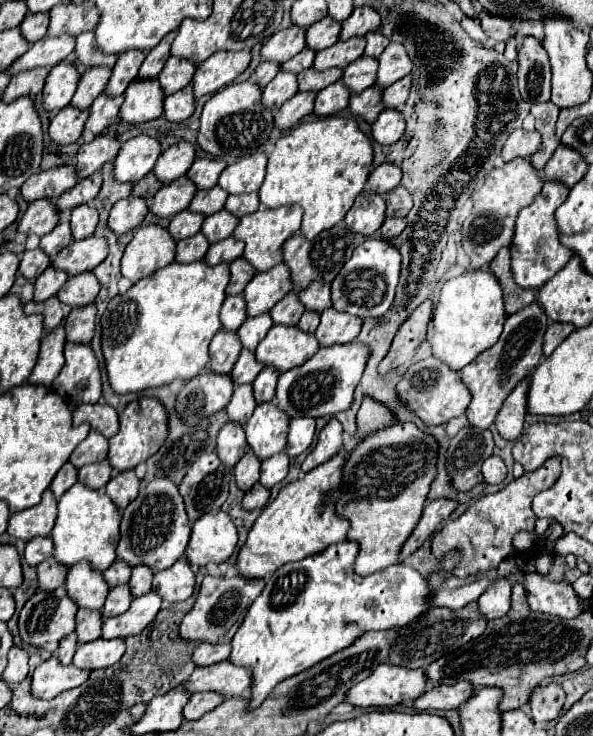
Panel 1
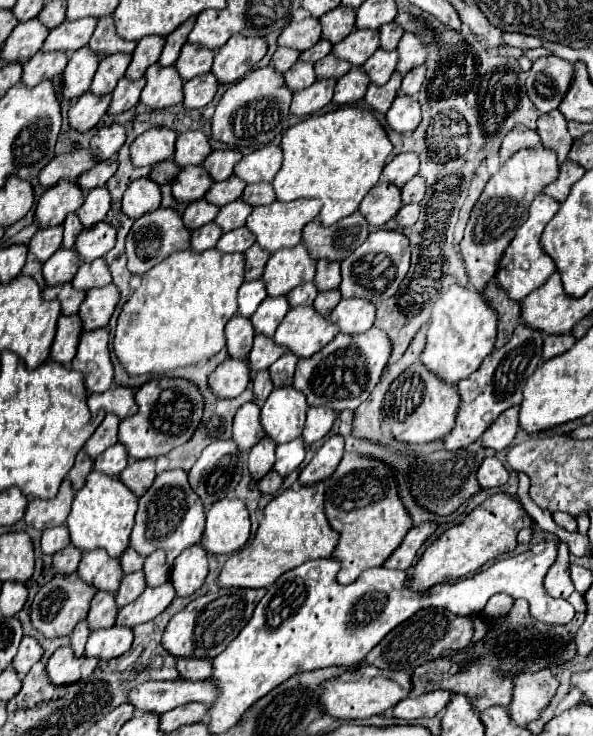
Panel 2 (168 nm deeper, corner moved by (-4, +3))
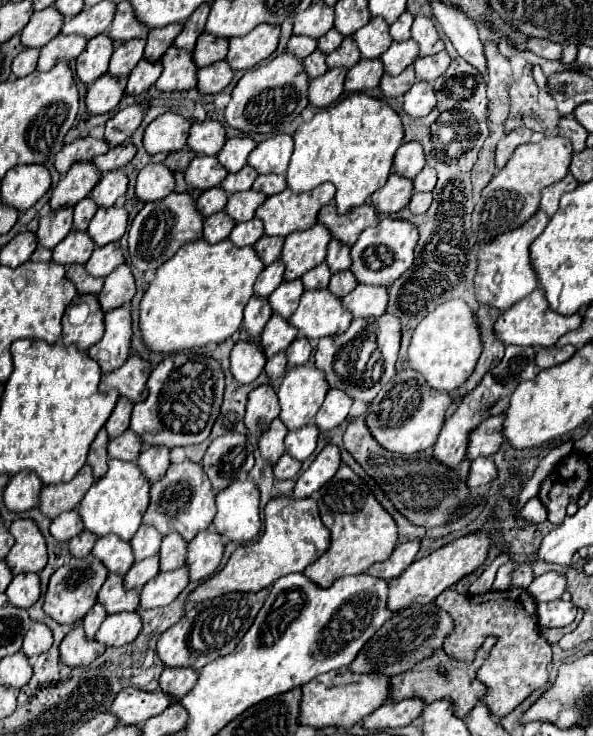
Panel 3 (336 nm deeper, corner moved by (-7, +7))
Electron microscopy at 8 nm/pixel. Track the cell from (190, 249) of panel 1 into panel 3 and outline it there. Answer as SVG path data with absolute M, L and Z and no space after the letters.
M217 212L217 214L209 216L209 218L205 218L205 222L203 222L203 238L209 244L221 242L221 240L225 240L229 236L233 226L235 226L235 222L225 212Z

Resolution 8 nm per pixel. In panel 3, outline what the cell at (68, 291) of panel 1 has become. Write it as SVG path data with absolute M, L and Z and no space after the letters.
M111 242L103 248L95 248L89 262L85 264L85 270L95 278L105 278L121 264L123 264L123 254L119 250L119 244Z

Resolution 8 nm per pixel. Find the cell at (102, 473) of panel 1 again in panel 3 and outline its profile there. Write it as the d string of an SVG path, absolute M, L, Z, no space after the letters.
M125 430L121 436L117 436L115 440L109 442L109 458L119 458L119 460L125 460L125 462L133 462L139 452L141 452L141 438L135 436L135 432L131 430Z

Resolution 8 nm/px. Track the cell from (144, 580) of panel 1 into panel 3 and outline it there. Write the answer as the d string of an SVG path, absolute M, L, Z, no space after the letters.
M177 534L165 536L161 542L161 550L159 550L161 572L181 568L185 564L185 554L187 554L187 542L181 540L181 536L177 536Z

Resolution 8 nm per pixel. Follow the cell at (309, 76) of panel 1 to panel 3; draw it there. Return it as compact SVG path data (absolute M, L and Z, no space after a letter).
M345 38L335 52L327 54L327 68L347 68L349 70L359 60L361 60L361 56L359 56L357 46L353 44L351 38Z

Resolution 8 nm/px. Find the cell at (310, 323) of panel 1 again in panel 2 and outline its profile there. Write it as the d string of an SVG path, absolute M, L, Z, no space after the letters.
M324 290L316 296L314 300L314 308L322 314L322 316L330 316L330 312L336 308L336 304L342 300L340 290Z

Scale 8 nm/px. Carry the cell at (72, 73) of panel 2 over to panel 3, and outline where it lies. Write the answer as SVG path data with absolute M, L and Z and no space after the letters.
M95 36L87 42L81 56L75 60L75 74L83 84L95 82L107 72L109 58L113 54L113 40L109 36Z

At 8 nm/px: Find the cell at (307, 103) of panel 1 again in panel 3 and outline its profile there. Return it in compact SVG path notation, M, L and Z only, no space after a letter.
M333 68L333 70L327 70L323 76L313 78L307 90L309 104L317 108L325 108L337 102L337 98L343 94L345 74L347 74L345 68Z

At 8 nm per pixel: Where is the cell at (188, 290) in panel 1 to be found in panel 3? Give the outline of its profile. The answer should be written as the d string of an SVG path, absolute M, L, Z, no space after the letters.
M203 238L197 242L183 244L177 254L157 268L155 278L149 282L147 292L139 304L139 332L145 346L151 352L175 354L189 348L199 348L209 342L225 342L239 330L243 320L243 308L253 296L253 282L263 270L259 256L253 246L237 248L231 240L221 240L217 244L209 244Z

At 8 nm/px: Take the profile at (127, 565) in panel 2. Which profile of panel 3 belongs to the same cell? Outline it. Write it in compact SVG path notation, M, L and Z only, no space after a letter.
M141 526L137 534L131 540L131 548L135 554L135 560L145 560L149 556L155 556L159 552L163 536L153 526Z

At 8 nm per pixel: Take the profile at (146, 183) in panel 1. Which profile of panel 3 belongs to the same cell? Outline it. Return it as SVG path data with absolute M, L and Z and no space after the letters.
M179 150L179 152L173 152L173 154L167 154L167 158L165 158L165 166L169 168L169 170L179 170L179 172L183 172L187 166L189 166L189 162L193 160L193 152L191 150Z

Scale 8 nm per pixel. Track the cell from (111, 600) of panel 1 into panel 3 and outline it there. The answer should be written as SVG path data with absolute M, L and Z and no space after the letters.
M151 556L147 560L133 564L133 568L123 578L123 586L125 586L125 590L137 590L139 592L157 574L159 574L159 556Z

